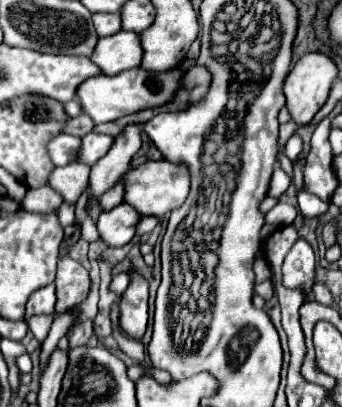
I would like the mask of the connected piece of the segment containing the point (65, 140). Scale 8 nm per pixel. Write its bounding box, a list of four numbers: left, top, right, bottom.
[48,133,82,165]

